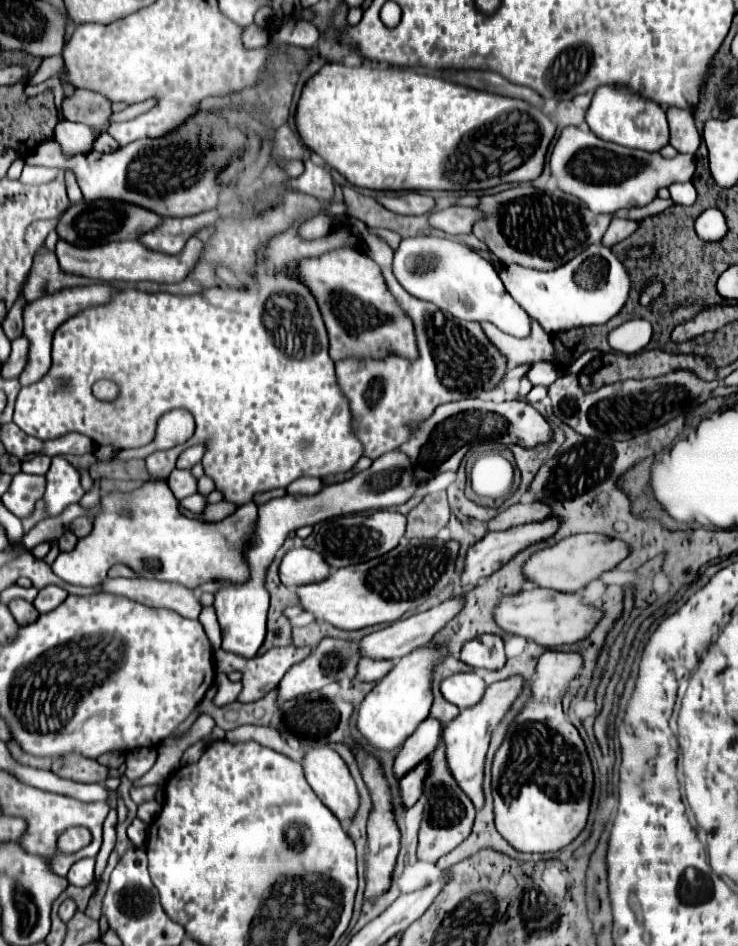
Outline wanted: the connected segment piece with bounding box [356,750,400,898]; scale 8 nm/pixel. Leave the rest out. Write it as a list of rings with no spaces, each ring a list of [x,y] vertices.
[[[362,750],[356,754],[356,760],[360,764],[360,772],[362,772],[362,778],[372,794],[372,802],[374,802],[374,812],[370,814],[370,820],[368,820],[368,846],[370,846],[370,860],[368,860],[368,880],[366,880],[366,892],[364,896],[366,898],[376,898],[380,894],[384,894],[390,886],[390,876],[392,876],[392,870],[394,870],[394,864],[396,864],[396,856],[398,856],[398,850],[400,850],[400,832],[398,832],[398,826],[394,822],[394,816],[392,816],[392,804],[390,804],[390,790],[388,790],[388,784],[382,776],[382,770],[380,770],[380,764],[378,760],[374,760],[372,756],[366,756]]]

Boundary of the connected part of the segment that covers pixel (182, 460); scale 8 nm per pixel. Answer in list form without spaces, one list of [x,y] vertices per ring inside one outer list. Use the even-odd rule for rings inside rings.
[[[190,446],[178,456],[178,468],[192,468],[196,462],[200,462],[204,456],[204,446]]]

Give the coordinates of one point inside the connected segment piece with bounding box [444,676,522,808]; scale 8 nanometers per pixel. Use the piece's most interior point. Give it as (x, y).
(467, 736)

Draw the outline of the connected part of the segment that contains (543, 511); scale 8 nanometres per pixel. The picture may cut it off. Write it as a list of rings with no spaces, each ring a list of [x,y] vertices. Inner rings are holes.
[[[514,504],[514,506],[506,508],[504,512],[496,514],[488,522],[488,530],[500,532],[500,530],[508,530],[508,528],[514,528],[514,526],[546,520],[548,514],[550,514],[550,510],[548,510],[546,504]]]

